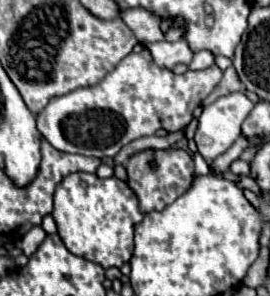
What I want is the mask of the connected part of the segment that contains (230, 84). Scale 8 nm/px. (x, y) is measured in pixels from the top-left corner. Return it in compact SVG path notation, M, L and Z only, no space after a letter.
M231 65L231 67L225 69L225 75L223 75L221 83L219 83L219 85L213 89L213 93L203 101L203 105L213 103L213 101L215 101L217 97L221 97L221 95L227 95L227 93L233 93L233 91L239 91L241 87L243 87L243 83L241 83L241 79L239 79L235 67Z

